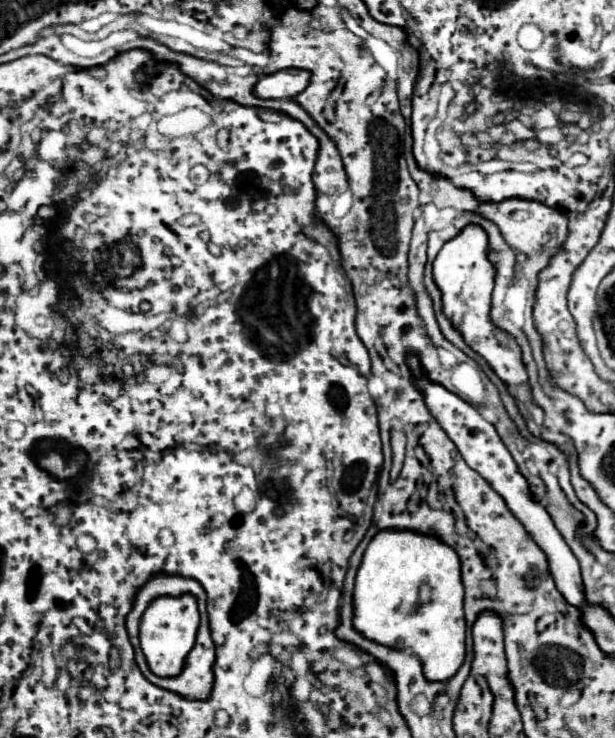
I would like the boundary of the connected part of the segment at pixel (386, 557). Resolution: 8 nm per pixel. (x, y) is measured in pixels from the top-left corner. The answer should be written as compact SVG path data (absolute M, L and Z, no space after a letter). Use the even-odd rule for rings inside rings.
M379 532L367 546L355 578L353 628L377 644L395 650L409 648L421 660L425 680L449 680L465 658L463 582L455 550L427 534ZM423 584L429 588L427 602L419 598Z

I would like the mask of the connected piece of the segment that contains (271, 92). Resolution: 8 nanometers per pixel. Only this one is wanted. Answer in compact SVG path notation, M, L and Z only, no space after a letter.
M279 70L275 74L261 76L253 86L253 94L257 98L293 98L303 90L303 86L307 86L309 76L311 74L305 70Z

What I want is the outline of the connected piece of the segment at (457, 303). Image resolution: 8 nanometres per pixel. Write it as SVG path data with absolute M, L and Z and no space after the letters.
M475 224L463 228L459 236L445 242L445 246L439 250L437 258L433 260L433 280L441 292L443 314L449 318L453 328L461 332L467 346L471 346L481 358L485 358L485 362L493 368L493 372L507 384L507 390L515 398L517 410L525 418L529 432L539 440L547 440L555 444L559 450L573 450L571 440L567 436L551 434L543 426L543 410L533 404L531 390L527 384L527 372L519 354L519 346L509 334L503 334L503 330L495 330L495 326L491 326L489 310L491 310L491 290L493 290L495 268L487 260L487 250L489 250L487 234L483 228Z

